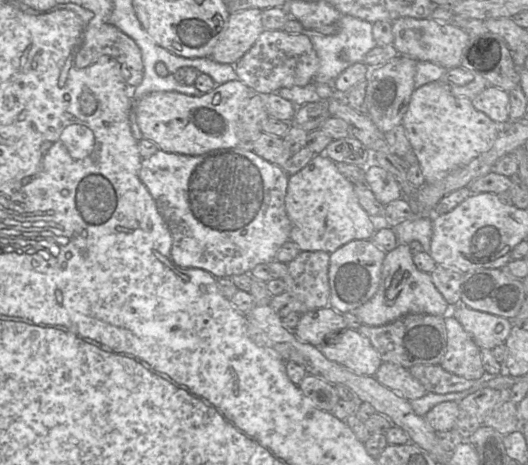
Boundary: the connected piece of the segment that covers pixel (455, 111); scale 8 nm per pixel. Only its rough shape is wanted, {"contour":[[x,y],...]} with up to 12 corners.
{"contour":[[442,80],[402,119],[427,184],[490,150],[503,124]]}

